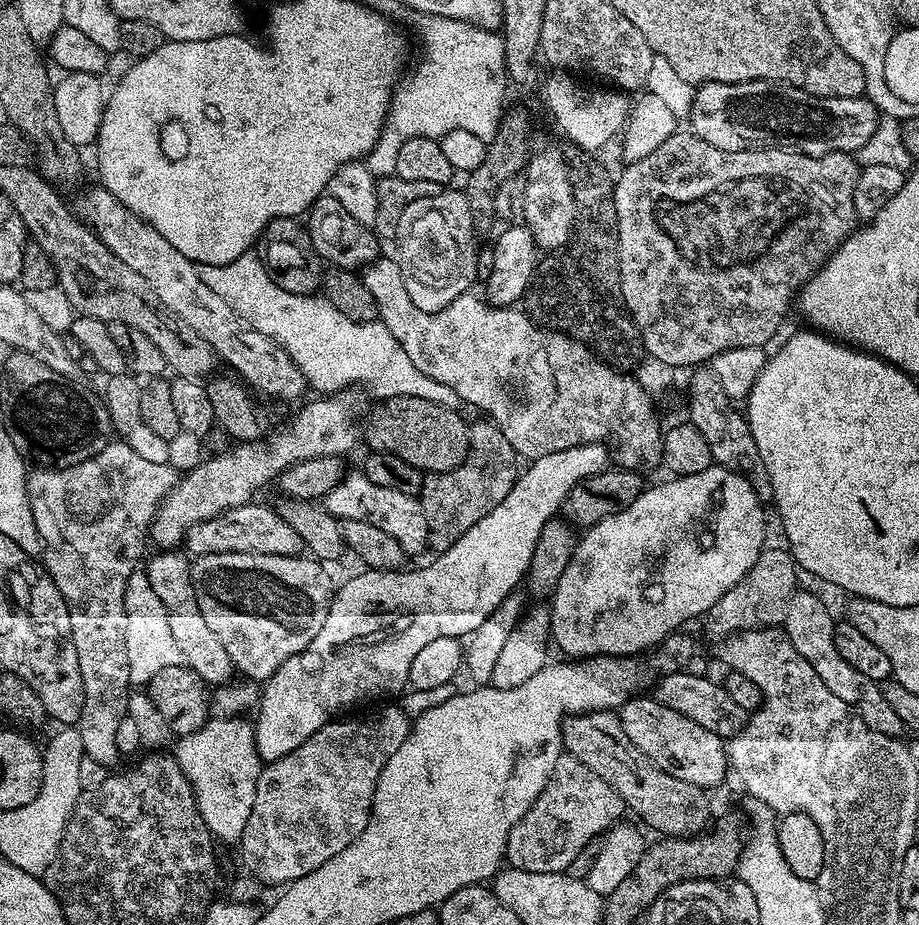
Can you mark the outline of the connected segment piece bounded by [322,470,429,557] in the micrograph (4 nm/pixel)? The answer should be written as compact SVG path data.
M349 471L334 487L322 497L322 504L327 512L338 521L357 520L370 522L370 526L378 526L385 534L390 534L398 546L409 557L416 556L423 548L429 547L426 514L422 510L419 499L410 494L398 494L398 490L389 490L386 486L378 486L366 478L363 471Z

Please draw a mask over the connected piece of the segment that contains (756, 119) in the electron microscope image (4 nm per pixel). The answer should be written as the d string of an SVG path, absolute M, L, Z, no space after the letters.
M751 80L727 84L710 82L699 85L692 97L691 131L698 138L718 146L718 150L740 152L743 148L786 148L802 150L807 156L821 156L831 152L859 153L859 150L874 135L876 124L882 118L875 104L864 96L854 98L822 98L806 94L789 84L778 84L775 80Z

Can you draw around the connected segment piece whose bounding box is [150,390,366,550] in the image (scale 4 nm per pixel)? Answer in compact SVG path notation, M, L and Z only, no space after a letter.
M345 390L331 393L327 398L316 398L320 400L310 401L281 432L273 431L263 443L237 443L233 452L224 450L209 455L196 468L185 471L161 500L152 518L150 540L152 536L153 542L157 544L155 547L160 550L179 549L195 524L249 503L255 497L252 495L267 480L275 481L284 469L299 460L319 456L347 457L356 440L358 444L361 439L360 417L366 412L364 400L356 392L359 391Z

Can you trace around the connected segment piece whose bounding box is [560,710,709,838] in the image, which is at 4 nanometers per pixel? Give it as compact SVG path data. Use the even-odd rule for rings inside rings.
M615 711L577 712L565 716L560 726L564 739L563 751L578 758L582 766L590 766L606 786L610 786L622 798L625 809L633 812L645 829L653 828L661 837L693 837L703 833L708 824L708 796L705 789L694 786L694 782L682 782L674 774L666 774L622 730L619 715ZM708 824L708 825L707 825ZM648 827L648 828L647 828Z

